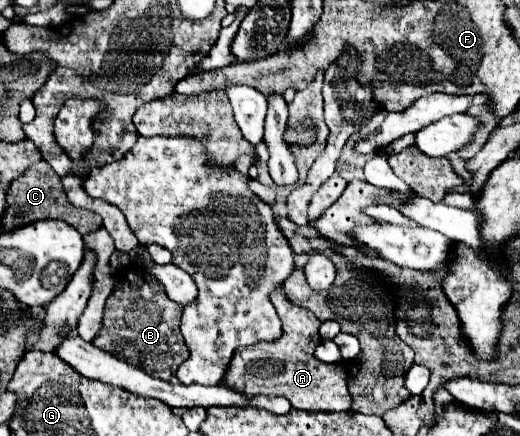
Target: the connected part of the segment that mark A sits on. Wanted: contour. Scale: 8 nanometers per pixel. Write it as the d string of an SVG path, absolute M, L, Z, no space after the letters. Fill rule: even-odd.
M278 287L272 299L284 327L284 335L272 343L256 343L254 347L238 349L230 363L230 379L226 385L244 395L282 395L290 399L292 407L304 411L348 411L348 369L346 365L328 365L314 357L314 349L322 341L318 327L320 321L312 311L288 303L284 289Z

